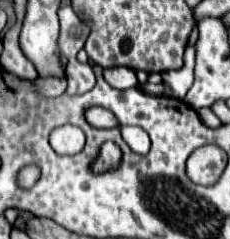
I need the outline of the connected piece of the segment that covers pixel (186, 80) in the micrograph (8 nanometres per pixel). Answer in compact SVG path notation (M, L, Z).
M189 45L185 51L185 67L179 71L163 73L163 83L171 89L171 97L183 99L193 83L193 65L195 65L195 45Z

